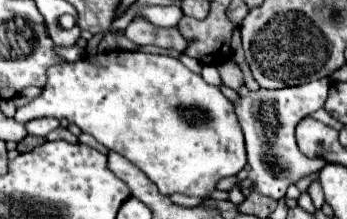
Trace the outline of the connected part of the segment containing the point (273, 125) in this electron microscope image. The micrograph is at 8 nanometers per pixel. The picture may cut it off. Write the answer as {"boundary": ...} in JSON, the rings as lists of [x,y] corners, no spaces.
{"boundary":[[[324,77],[298,87],[284,87],[274,91],[260,89],[250,93],[248,97],[240,97],[240,101],[234,105],[246,137],[246,153],[248,163],[252,167],[254,183],[262,195],[280,199],[286,195],[288,185],[296,183],[300,177],[308,173],[320,171],[326,165],[324,159],[308,159],[298,151],[294,129],[296,123],[302,117],[306,117],[306,107],[322,107],[326,103],[330,82],[329,77]]]}

